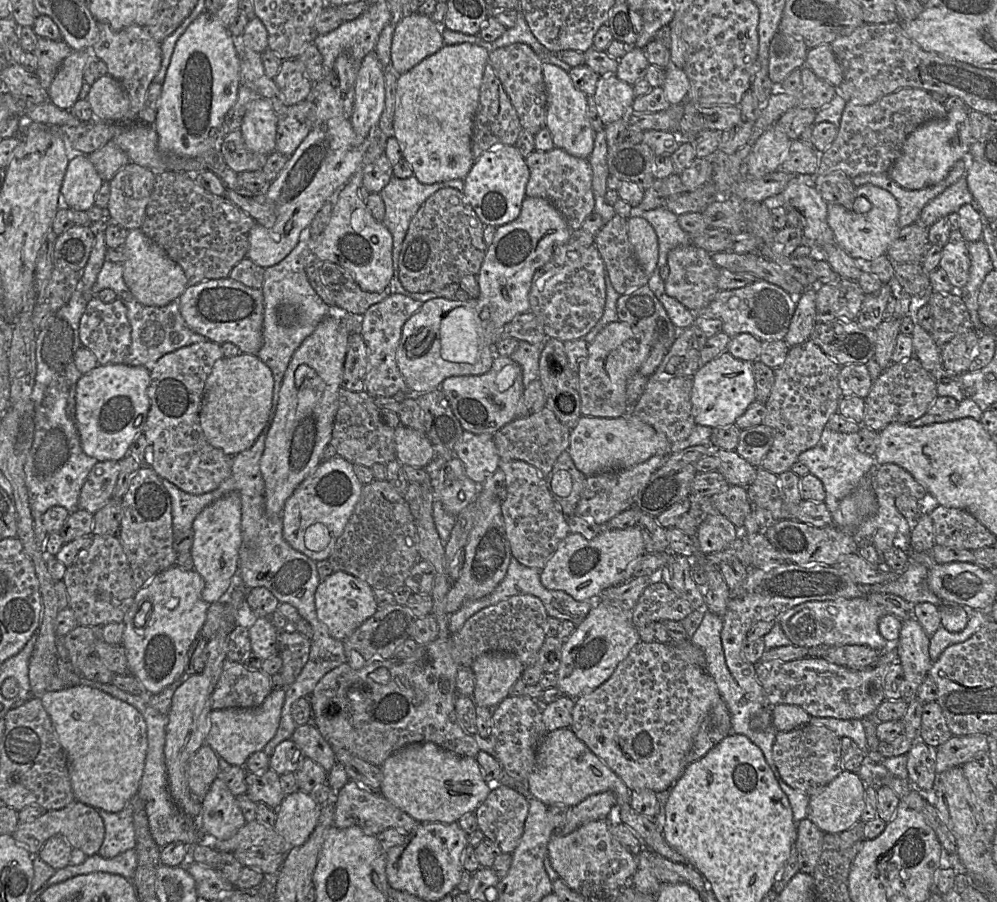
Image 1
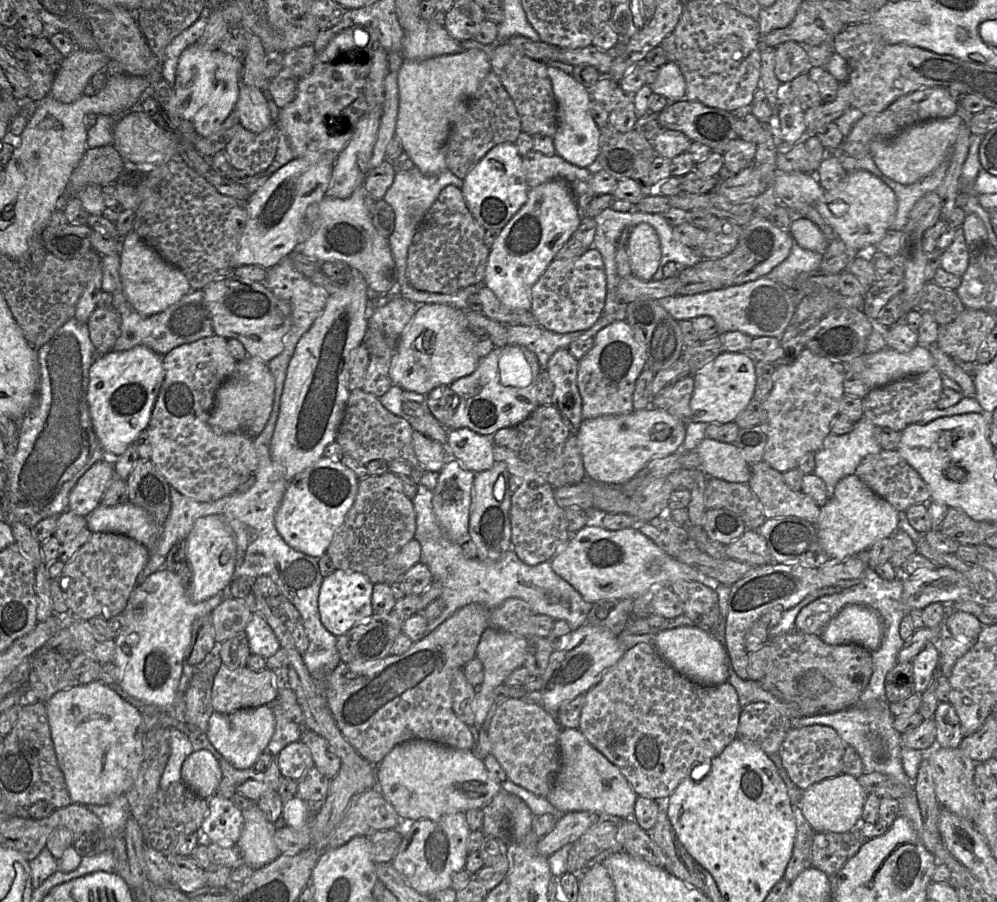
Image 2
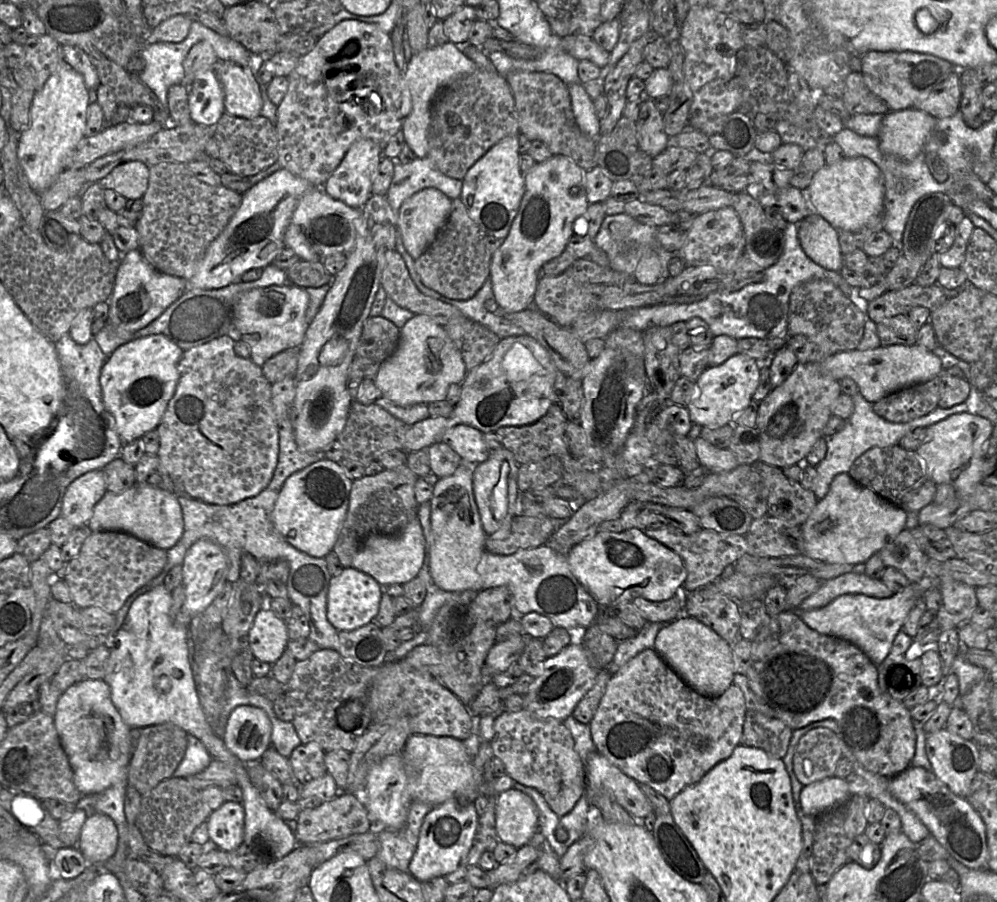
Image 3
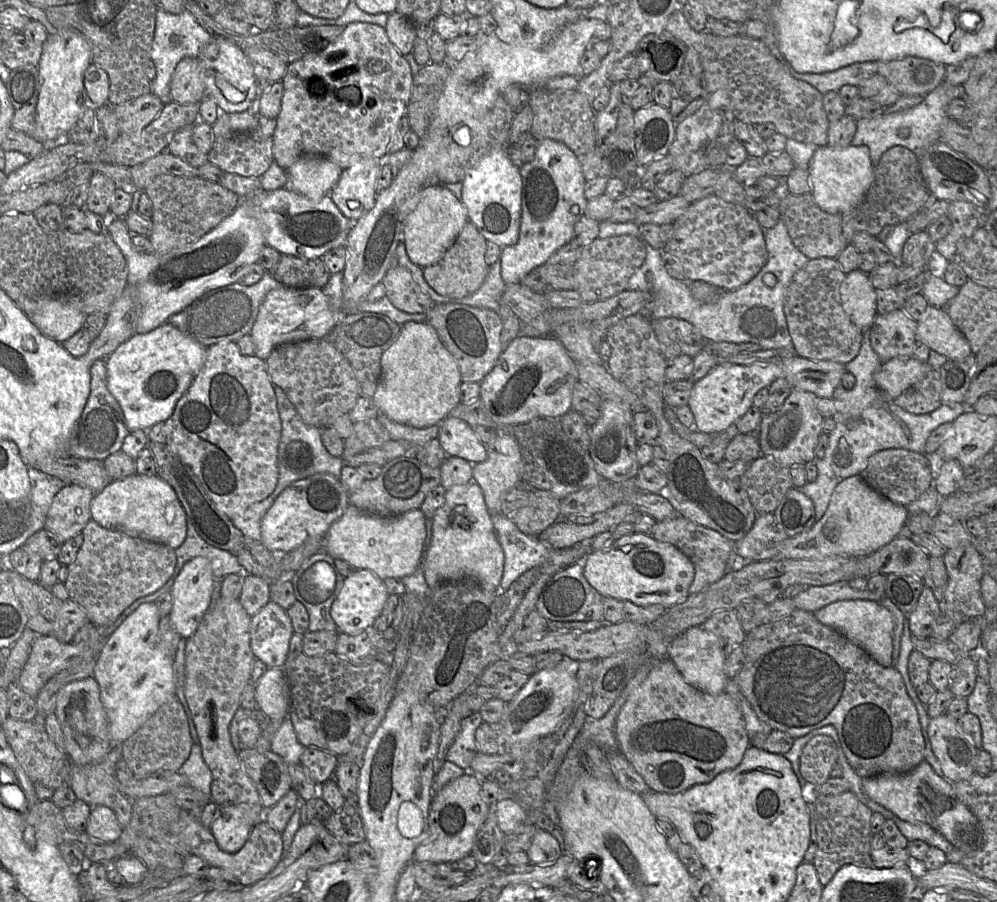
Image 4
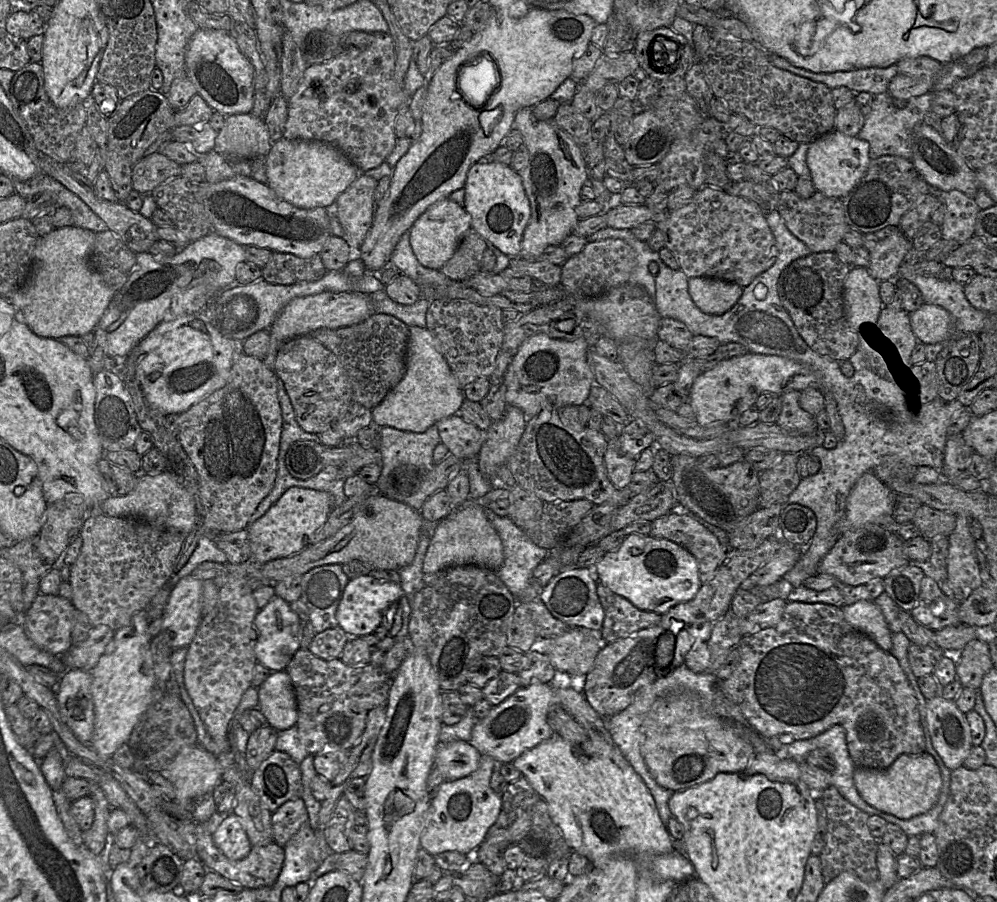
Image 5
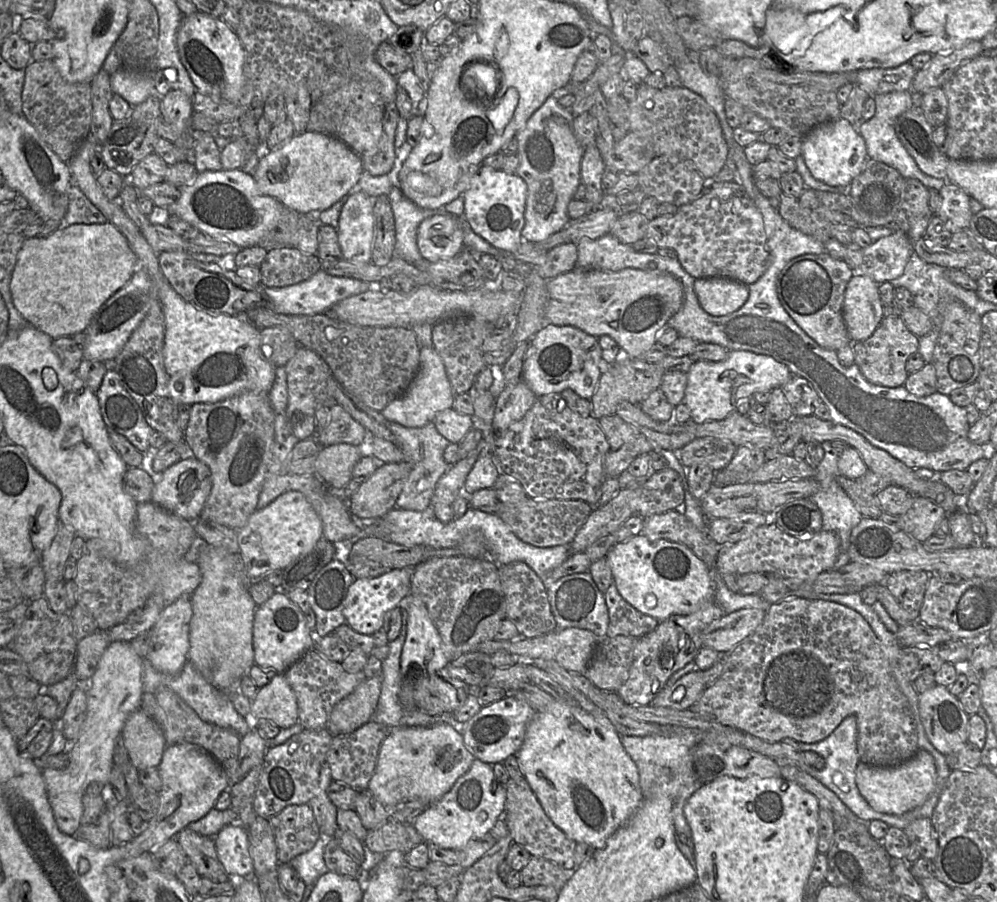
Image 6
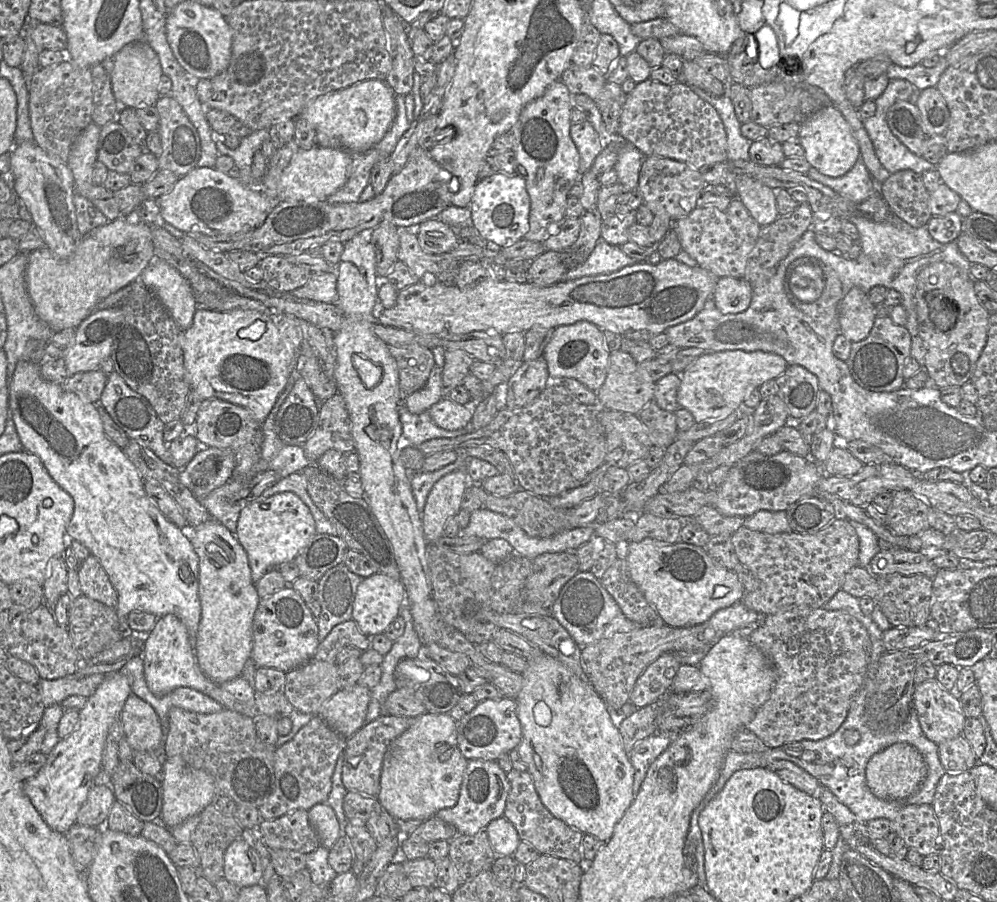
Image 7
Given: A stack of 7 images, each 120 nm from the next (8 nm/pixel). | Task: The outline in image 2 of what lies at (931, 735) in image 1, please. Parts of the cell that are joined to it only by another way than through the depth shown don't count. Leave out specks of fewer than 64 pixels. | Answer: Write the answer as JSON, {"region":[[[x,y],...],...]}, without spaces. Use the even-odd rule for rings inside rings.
{"region":[[[939,702],[933,714],[936,724],[937,746],[944,748],[959,747],[963,734],[961,724],[954,707],[948,702]]]}

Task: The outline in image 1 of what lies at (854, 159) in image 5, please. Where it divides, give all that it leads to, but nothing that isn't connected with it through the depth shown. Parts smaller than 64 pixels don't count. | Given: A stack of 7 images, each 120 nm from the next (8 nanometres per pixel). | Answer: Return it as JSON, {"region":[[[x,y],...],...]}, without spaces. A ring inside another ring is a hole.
{"region":[[[871,184],[855,187],[855,199],[858,197],[869,200],[871,209],[868,212],[857,213],[839,204],[827,203],[827,222],[834,233],[836,243],[848,255],[871,262],[887,253],[889,246],[899,233],[899,205],[889,191]]]}

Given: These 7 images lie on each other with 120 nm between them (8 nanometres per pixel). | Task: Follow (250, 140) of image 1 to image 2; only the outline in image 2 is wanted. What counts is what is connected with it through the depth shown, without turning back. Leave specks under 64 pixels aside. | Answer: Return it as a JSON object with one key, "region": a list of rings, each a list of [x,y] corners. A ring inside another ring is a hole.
{"region":[[[240,84],[234,110],[239,123],[253,133],[261,133],[273,123],[266,93],[256,86]]]}

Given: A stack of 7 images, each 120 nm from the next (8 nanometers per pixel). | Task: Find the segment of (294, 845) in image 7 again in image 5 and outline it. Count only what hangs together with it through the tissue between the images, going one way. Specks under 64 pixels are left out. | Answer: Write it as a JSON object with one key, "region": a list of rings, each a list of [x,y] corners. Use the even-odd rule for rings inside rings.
{"region":[[[301,798],[282,804],[271,815],[273,840],[284,848],[286,843],[308,822],[308,813]]]}

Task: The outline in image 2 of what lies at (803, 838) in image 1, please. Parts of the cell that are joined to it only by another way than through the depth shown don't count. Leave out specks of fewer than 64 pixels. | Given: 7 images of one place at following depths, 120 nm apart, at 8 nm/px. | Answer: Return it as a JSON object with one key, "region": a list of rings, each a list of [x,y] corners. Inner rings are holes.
{"region":[[[854,826],[845,833],[814,831],[811,841],[811,867],[828,877],[837,877],[842,867],[857,854],[868,840],[861,826]]]}

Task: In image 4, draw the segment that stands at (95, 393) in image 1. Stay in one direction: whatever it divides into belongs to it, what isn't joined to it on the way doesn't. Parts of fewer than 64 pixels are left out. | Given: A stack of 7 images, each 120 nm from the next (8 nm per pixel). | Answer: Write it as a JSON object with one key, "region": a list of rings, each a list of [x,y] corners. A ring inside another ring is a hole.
{"region":[[[166,322],[154,330],[133,334],[106,359],[107,384],[124,414],[130,432],[149,430],[158,422],[165,422],[173,413],[176,403],[187,391],[201,370],[206,357],[206,348],[183,334],[174,325]]]}

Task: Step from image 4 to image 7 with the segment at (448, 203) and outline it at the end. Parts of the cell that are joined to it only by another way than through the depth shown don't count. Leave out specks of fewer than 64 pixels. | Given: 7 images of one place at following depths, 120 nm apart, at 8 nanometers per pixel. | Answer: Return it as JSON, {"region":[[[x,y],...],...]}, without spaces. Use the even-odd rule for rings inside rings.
{"region":[[[437,218],[420,223],[416,227],[416,236],[421,248],[433,255],[449,252],[460,241],[456,229]]]}

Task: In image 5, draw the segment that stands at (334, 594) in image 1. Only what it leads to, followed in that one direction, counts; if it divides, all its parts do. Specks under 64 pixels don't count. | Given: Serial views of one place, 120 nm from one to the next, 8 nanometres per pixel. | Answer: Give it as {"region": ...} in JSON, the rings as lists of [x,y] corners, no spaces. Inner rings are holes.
{"region":[[[362,575],[351,579],[345,587],[342,599],[336,610],[338,626],[350,637],[371,634],[382,623],[383,610],[397,603],[402,596],[404,596],[404,591],[398,583],[370,575]]]}

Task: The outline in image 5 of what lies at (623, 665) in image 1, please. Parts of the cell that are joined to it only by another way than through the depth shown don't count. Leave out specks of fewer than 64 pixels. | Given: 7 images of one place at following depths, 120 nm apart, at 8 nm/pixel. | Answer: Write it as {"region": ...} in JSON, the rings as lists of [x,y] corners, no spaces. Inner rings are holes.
{"region":[[[657,698],[642,723],[642,732],[641,752],[649,771],[660,786],[676,792],[707,782],[718,773],[741,772],[756,754],[748,742],[709,713],[699,698]]]}

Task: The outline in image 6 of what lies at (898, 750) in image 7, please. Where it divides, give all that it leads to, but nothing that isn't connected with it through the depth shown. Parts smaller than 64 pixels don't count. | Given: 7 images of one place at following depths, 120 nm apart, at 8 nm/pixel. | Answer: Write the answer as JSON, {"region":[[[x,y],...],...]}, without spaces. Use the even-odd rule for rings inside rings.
{"region":[[[924,749],[909,760],[891,767],[873,766],[859,762],[856,785],[873,810],[883,814],[899,815],[922,805],[935,788],[937,771],[933,756]]]}

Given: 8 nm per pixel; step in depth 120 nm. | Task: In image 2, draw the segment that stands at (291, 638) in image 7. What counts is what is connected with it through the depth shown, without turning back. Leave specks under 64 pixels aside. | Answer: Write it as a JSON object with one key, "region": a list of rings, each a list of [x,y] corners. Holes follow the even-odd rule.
{"region":[[[252,613],[245,632],[251,652],[265,659],[274,655],[281,648],[273,629],[260,613]]]}

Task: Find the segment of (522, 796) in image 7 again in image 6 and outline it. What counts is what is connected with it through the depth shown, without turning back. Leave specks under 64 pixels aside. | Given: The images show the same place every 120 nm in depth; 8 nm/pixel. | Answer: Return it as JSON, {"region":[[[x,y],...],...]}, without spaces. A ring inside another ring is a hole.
{"region":[[[525,777],[511,779],[505,784],[507,799],[503,819],[514,843],[523,846],[533,857],[557,863],[564,869],[576,869],[575,849],[577,842],[569,838],[544,811]]]}

